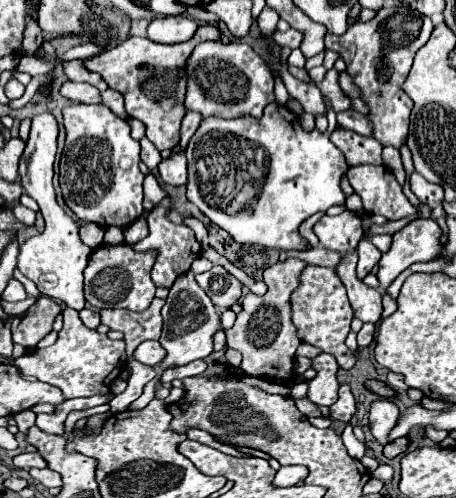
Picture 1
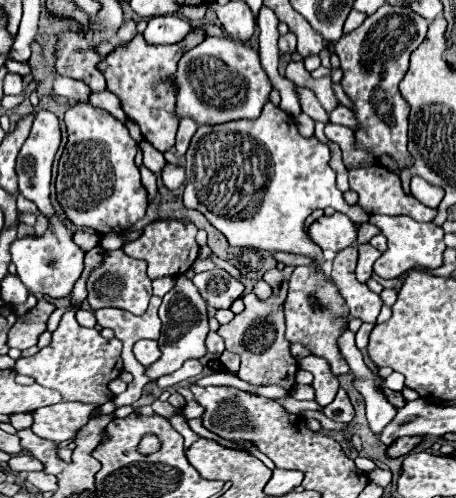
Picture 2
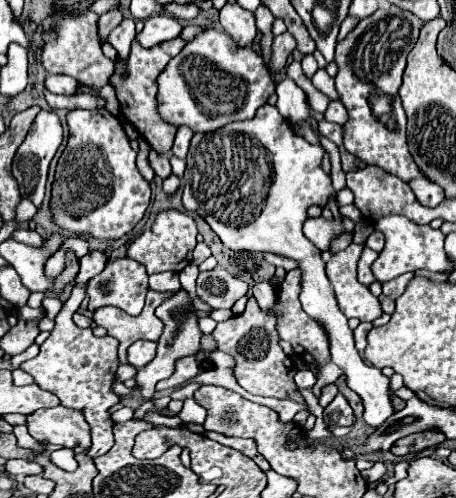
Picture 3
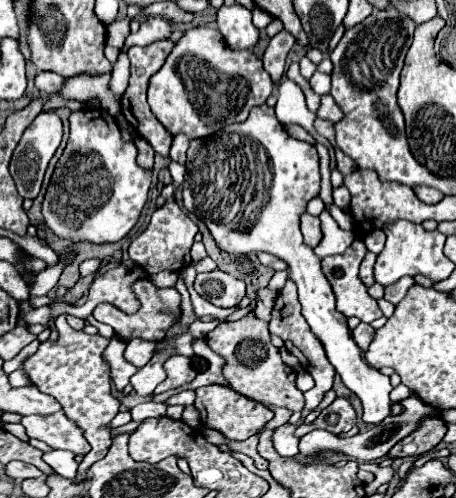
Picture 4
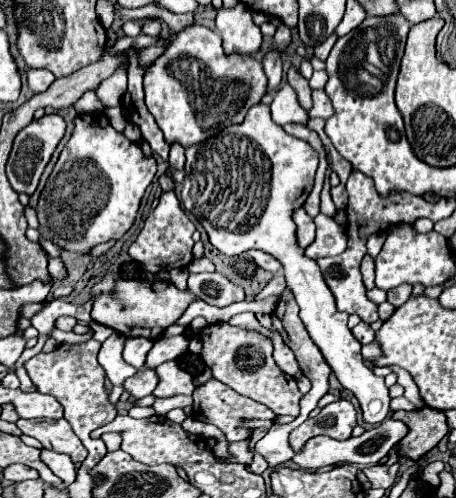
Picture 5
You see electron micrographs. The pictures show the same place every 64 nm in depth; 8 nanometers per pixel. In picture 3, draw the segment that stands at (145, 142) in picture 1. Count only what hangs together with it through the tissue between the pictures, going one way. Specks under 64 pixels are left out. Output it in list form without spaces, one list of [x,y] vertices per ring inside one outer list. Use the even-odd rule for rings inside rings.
[[[150,150],[150,158],[148,158],[148,162],[150,162],[152,170],[156,172],[156,176],[160,176],[162,180],[170,174],[170,162],[168,162],[168,156]]]

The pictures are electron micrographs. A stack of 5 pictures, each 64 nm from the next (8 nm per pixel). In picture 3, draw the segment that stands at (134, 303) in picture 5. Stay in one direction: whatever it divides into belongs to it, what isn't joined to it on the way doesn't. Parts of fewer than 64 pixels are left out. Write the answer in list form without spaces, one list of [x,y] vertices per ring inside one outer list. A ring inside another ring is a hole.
[[[150,290],[146,296],[146,306],[142,310],[140,316],[128,316],[124,310],[114,308],[114,306],[104,306],[98,308],[92,318],[98,326],[104,326],[108,330],[110,336],[114,336],[120,342],[120,362],[122,364],[130,364],[128,362],[128,346],[136,340],[158,340],[162,334],[162,320],[154,314],[154,310],[164,302],[164,298],[168,298],[170,294],[160,294]]]

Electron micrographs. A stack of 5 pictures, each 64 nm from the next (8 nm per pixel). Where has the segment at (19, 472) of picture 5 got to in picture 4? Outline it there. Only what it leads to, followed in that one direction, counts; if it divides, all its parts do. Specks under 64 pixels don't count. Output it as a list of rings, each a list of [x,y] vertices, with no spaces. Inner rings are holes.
[[[8,462],[6,476],[12,480],[26,480],[26,478],[38,478],[42,476],[42,472],[36,470],[36,466],[28,466],[24,462]]]

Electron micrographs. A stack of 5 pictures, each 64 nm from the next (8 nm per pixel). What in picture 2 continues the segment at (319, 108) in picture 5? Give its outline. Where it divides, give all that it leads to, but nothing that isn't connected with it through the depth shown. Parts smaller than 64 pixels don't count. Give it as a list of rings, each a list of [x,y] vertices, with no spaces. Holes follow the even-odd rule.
[[[338,106],[334,112],[330,112],[330,122],[340,124],[340,126],[348,126],[352,130],[356,130],[356,126],[358,126],[358,120],[356,120],[354,112],[346,106]]]

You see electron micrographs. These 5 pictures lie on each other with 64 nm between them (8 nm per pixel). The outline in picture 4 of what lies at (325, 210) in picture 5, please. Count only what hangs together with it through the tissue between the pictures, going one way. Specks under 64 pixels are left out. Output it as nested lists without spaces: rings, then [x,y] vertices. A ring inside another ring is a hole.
[[[282,80],[280,86],[278,86],[278,102],[276,102],[274,108],[276,108],[276,116],[282,124],[290,124],[290,122],[300,124],[319,143],[327,147],[330,155],[330,170],[333,170],[336,166],[334,148],[326,138],[316,134],[316,130],[314,130],[316,114],[308,110],[306,100],[304,100],[304,92],[300,90],[300,86],[294,84],[292,80]],[[330,206],[330,208],[326,208],[330,214],[332,214],[332,218],[338,222],[338,226],[342,228],[342,230],[354,230],[354,220],[348,216],[348,214],[344,214],[338,206]]]

